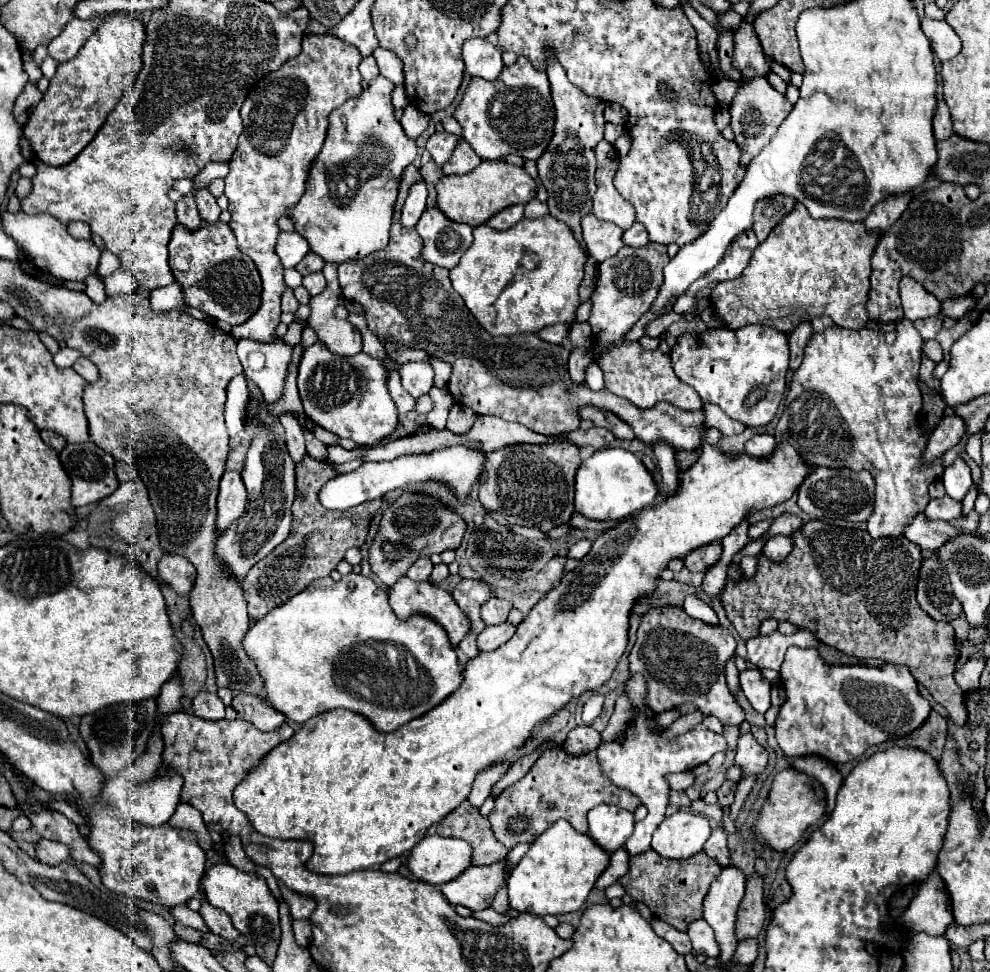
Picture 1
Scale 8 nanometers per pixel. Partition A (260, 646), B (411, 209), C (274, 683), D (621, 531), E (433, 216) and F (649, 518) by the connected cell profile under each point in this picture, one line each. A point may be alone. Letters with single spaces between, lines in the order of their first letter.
A C
B
D F
E

